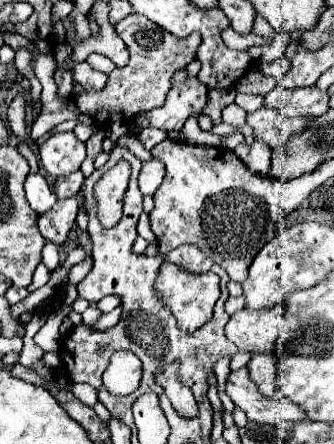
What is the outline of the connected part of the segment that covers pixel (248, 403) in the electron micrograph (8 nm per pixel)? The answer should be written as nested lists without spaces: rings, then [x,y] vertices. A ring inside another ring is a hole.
[[[247,367],[229,373],[225,393],[231,397],[235,407],[245,411],[247,419],[255,423],[283,425],[285,421],[305,419],[305,413],[295,403],[287,399],[271,399],[261,395],[255,383],[249,379]]]

